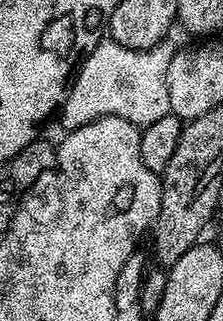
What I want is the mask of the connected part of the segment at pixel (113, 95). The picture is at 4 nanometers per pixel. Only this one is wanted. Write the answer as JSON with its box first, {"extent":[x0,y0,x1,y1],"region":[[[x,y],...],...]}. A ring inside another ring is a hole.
{"extent":[57,40,176,132],"region":[[[100,40],[97,48],[86,54],[74,71],[67,98],[57,114],[57,119],[59,118],[60,124],[64,126],[62,129],[70,132],[105,116],[121,116],[121,120],[129,120],[134,126],[142,128],[161,120],[161,116],[170,114],[167,77],[169,63],[173,60],[176,49],[176,43],[171,43],[171,40],[158,42],[148,50],[130,50],[116,42]]]}

